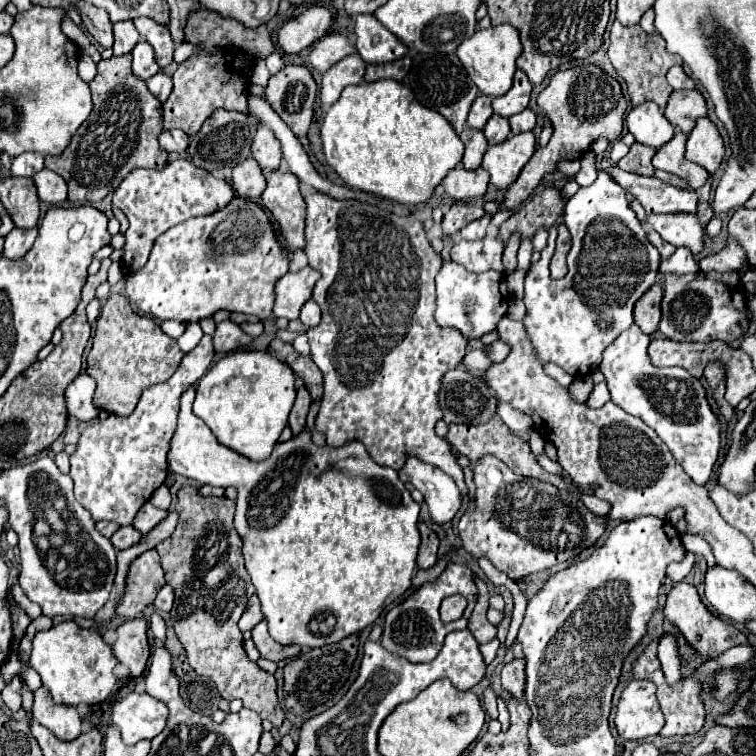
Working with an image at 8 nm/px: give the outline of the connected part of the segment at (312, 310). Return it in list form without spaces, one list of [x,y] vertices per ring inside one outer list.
[[[309,299],[309,301],[303,305],[299,319],[301,319],[307,327],[317,327],[319,321],[321,321],[321,309],[319,309],[319,305]]]

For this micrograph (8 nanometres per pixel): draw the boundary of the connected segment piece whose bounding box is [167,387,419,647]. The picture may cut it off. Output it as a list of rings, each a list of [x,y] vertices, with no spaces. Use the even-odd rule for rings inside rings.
[[[187,389],[181,397],[181,411],[179,411],[179,423],[175,429],[175,435],[169,441],[169,455],[167,455],[167,463],[169,463],[169,471],[175,475],[183,475],[187,479],[195,479],[201,485],[209,483],[215,487],[237,487],[237,513],[235,513],[235,529],[243,539],[243,557],[245,557],[245,567],[249,571],[251,583],[257,589],[257,595],[261,599],[261,609],[263,615],[269,623],[269,633],[271,637],[281,643],[281,645],[307,645],[307,647],[325,647],[331,643],[337,643],[349,635],[355,635],[359,631],[363,631],[367,625],[371,625],[383,611],[387,605],[391,605],[399,595],[403,595],[409,587],[411,587],[411,577],[413,571],[417,569],[415,559],[417,559],[417,549],[419,549],[419,529],[417,529],[417,517],[419,517],[419,505],[413,501],[413,497],[409,495],[409,491],[405,489],[405,485],[401,483],[401,479],[397,477],[397,471],[389,469],[389,467],[381,467],[377,465],[369,453],[365,451],[365,447],[359,441],[351,441],[339,449],[333,449],[329,445],[325,447],[317,447],[311,441],[309,429],[305,429],[301,435],[293,437],[287,443],[277,443],[273,453],[265,459],[265,461],[249,461],[247,457],[239,457],[239,453],[231,451],[229,447],[221,445],[219,441],[215,441],[213,433],[209,433],[209,427],[193,413],[193,397],[195,397],[195,389]]]

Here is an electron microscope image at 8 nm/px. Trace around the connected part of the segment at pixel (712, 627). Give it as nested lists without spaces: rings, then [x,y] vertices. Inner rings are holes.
[[[681,581],[677,583],[671,593],[667,595],[667,605],[665,605],[665,617],[685,635],[685,639],[697,649],[699,655],[703,655],[705,659],[717,659],[721,653],[725,653],[727,649],[735,647],[735,645],[743,645],[747,643],[747,637],[733,627],[731,623],[721,621],[719,617],[715,617],[699,599],[699,593],[693,585]]]

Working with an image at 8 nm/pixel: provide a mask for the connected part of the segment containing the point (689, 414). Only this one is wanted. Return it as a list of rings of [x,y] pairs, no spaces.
[[[631,325],[615,339],[615,343],[609,345],[609,349],[605,349],[599,369],[609,385],[611,401],[625,409],[629,415],[643,419],[653,431],[657,431],[661,441],[665,441],[687,475],[697,485],[705,485],[719,457],[721,423],[711,411],[701,381],[691,377],[691,373],[685,369],[673,371],[651,365],[647,347],[649,335],[641,333],[637,325]]]

